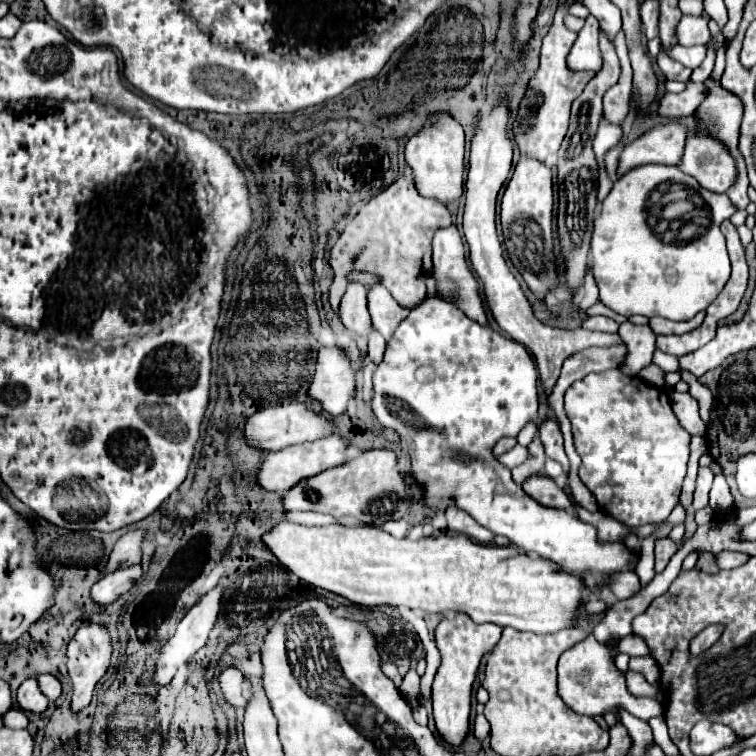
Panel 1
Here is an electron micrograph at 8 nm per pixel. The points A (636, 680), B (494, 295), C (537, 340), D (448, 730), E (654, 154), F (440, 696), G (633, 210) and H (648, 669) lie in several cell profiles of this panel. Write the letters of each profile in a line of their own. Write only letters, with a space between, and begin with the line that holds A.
A
B C
D F
E
G
H

